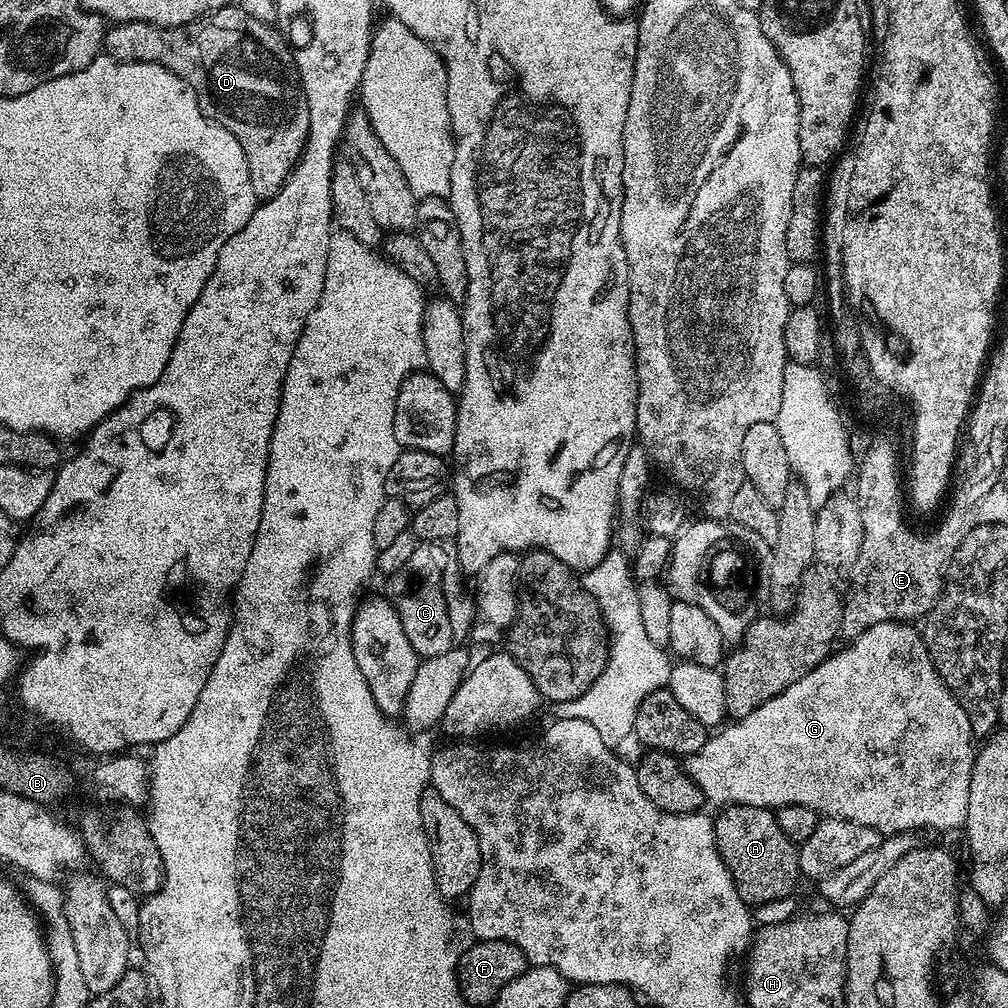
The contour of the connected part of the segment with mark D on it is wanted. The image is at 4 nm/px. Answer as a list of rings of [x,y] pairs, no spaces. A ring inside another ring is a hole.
[[[139,22],[119,23],[113,28],[116,28],[113,32],[111,29],[104,33],[103,51],[110,54],[114,48],[122,52],[121,56],[118,56],[121,65],[129,66],[128,64],[140,64],[144,61],[152,64],[153,69],[163,70],[169,76],[176,77],[194,97],[194,104],[199,115],[209,125],[215,126],[221,133],[227,134],[232,143],[240,148],[241,154],[245,158],[245,168],[251,178],[251,190],[257,201],[274,201],[285,187],[290,174],[295,171],[296,164],[304,155],[304,144],[308,141],[307,103],[302,99],[301,93],[297,89],[295,92],[291,82],[284,77],[284,68],[280,65],[279,58],[274,53],[260,48],[262,46],[251,36],[245,35],[239,27],[229,26],[228,29],[220,32],[218,22],[214,22],[214,32],[204,32],[198,40],[186,40],[186,46],[180,46],[180,40],[174,40],[173,31],[172,38],[170,38],[170,30],[160,30],[160,40],[156,40],[156,30]],[[271,140],[297,140],[297,144],[292,148],[292,153],[288,156],[288,161],[283,162],[284,156],[280,152],[273,153],[268,148],[252,149],[260,148],[263,144],[270,143]]]

